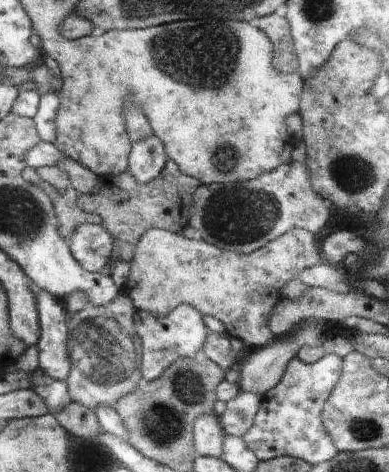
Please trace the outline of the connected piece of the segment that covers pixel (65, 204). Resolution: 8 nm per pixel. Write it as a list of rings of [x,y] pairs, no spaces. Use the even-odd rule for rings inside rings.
[[[27,166],[21,173],[26,181],[38,185],[39,189],[44,189],[50,197],[55,208],[60,234],[66,241],[79,224],[84,222],[98,224],[102,222],[100,215],[87,213],[79,207],[77,200],[80,193],[74,187],[68,186],[68,188],[59,191],[46,181],[40,180],[37,170],[34,167]]]

